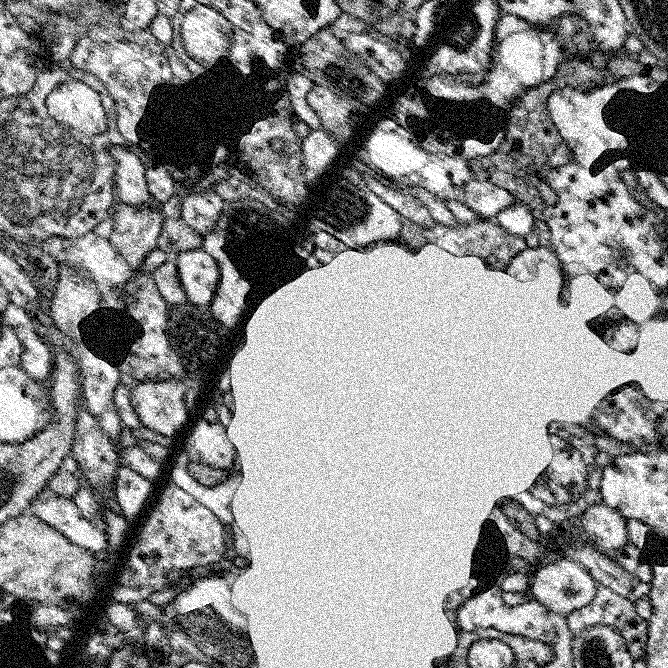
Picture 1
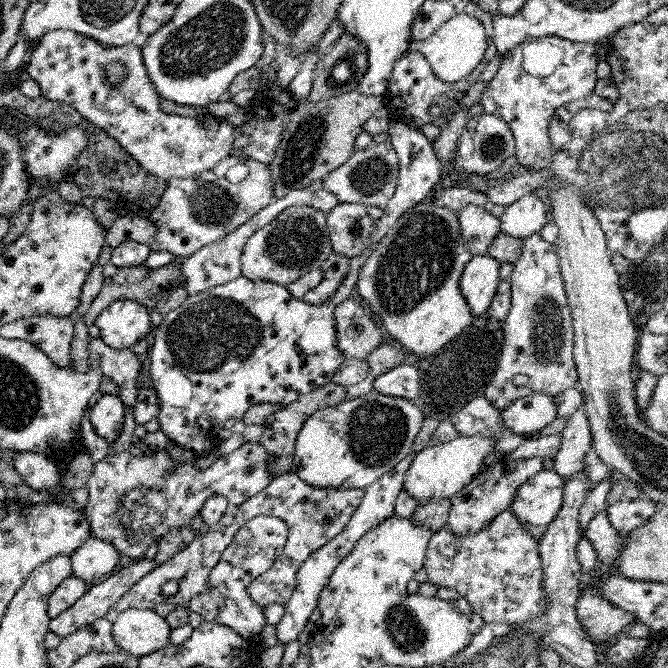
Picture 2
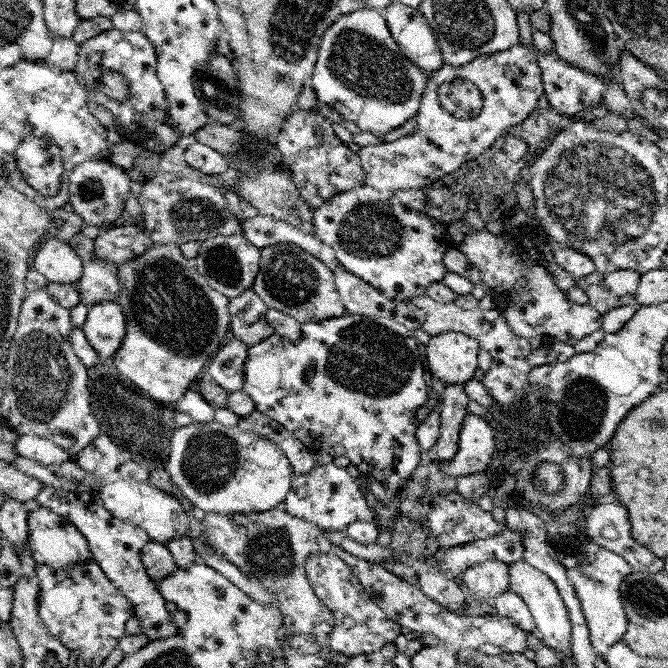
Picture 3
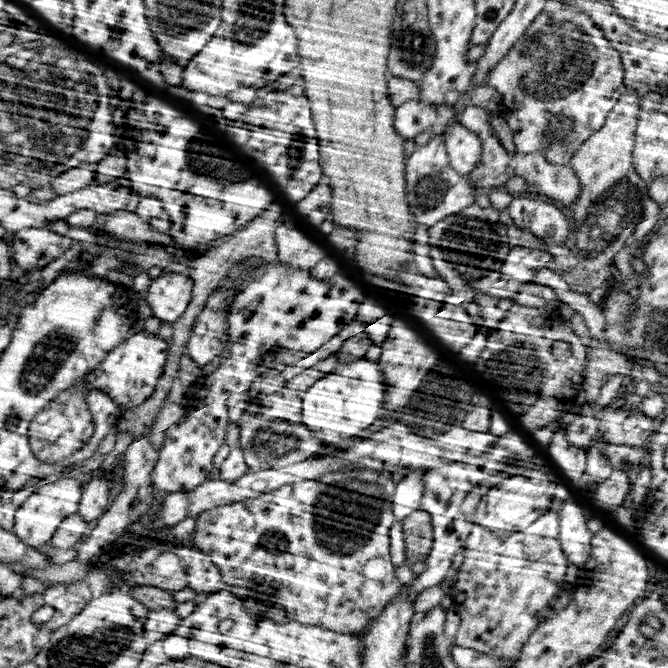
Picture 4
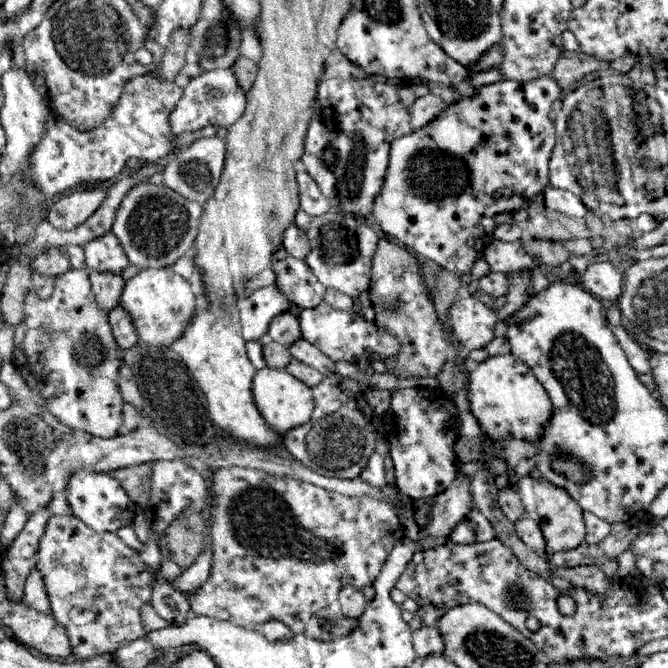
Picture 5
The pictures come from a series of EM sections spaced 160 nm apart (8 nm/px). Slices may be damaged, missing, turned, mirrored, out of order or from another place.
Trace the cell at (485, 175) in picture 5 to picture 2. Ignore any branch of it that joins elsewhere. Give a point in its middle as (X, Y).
(194, 212)

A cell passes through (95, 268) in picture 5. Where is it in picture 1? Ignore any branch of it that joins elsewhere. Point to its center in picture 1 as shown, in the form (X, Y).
(133, 191)

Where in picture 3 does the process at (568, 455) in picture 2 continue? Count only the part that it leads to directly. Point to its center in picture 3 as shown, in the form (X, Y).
(13, 520)

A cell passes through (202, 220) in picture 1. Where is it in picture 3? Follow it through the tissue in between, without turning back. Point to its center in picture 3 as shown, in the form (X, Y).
(99, 283)

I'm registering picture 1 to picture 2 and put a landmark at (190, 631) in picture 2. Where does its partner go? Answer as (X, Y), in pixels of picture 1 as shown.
(506, 593)

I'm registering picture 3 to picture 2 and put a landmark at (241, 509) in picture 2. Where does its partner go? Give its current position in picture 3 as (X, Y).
(341, 537)

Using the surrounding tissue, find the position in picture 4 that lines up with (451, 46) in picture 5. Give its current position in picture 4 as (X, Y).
(187, 54)

